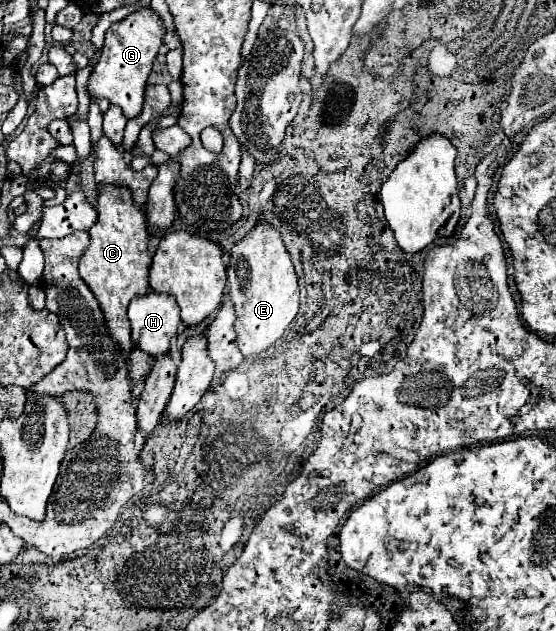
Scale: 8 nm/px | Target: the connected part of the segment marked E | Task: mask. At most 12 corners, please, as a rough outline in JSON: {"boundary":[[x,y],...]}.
{"boundary":[[272,225],[236,243],[228,293],[244,357],[298,313],[298,281]]}

